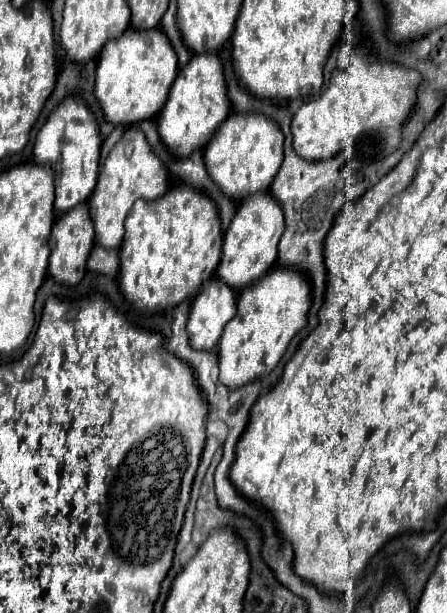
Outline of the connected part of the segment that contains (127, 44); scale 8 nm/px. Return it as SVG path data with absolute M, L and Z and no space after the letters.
M127 29L121 39L115 39L101 51L95 79L95 99L101 105L105 121L113 125L133 125L145 119L155 119L165 105L169 87L177 75L177 55L161 35L161 29L137 31Z

